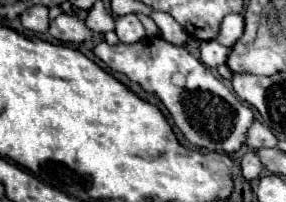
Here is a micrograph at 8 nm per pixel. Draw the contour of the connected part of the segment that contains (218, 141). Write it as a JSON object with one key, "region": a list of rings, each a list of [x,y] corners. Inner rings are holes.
{"region":[[[147,36],[135,44],[109,46],[107,42],[101,42],[93,52],[113,72],[123,72],[127,78],[139,82],[143,90],[157,94],[191,144],[209,152],[225,154],[237,152],[245,144],[245,132],[255,120],[251,108],[243,104],[221,80],[217,80],[187,48],[169,44],[163,38]]]}

